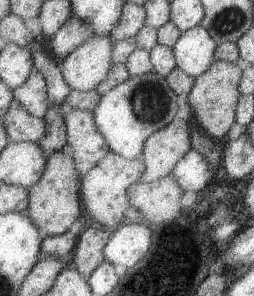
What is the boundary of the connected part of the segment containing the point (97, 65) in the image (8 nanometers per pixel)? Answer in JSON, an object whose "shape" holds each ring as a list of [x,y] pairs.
{"shape":[[[96,34],[62,61],[64,78],[72,89],[96,91],[108,80],[114,68],[114,42],[110,35]]]}

